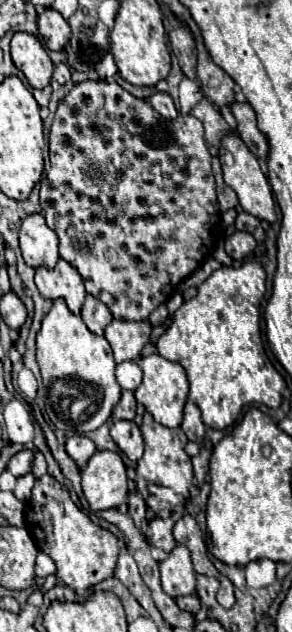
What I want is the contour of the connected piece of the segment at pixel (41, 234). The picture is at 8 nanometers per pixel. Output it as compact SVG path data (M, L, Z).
M30 214L20 226L20 250L32 268L52 268L60 260L58 238L46 226L42 214Z

